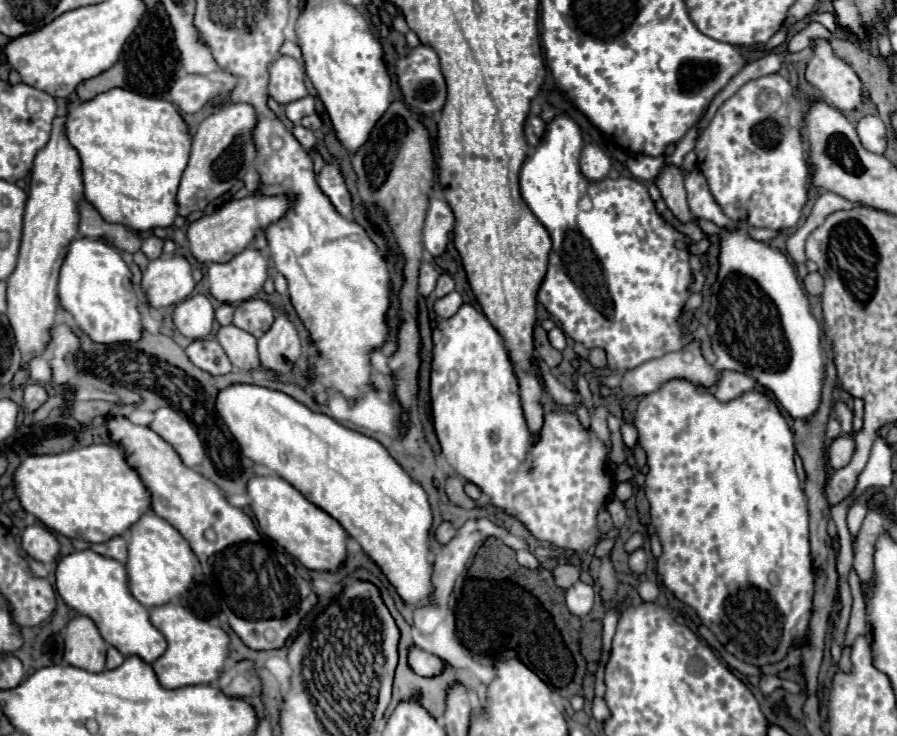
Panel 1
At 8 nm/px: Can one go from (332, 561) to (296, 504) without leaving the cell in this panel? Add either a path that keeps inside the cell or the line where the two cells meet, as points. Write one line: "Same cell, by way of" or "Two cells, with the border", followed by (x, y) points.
Same cell, by way of (334, 538), (323, 534)

